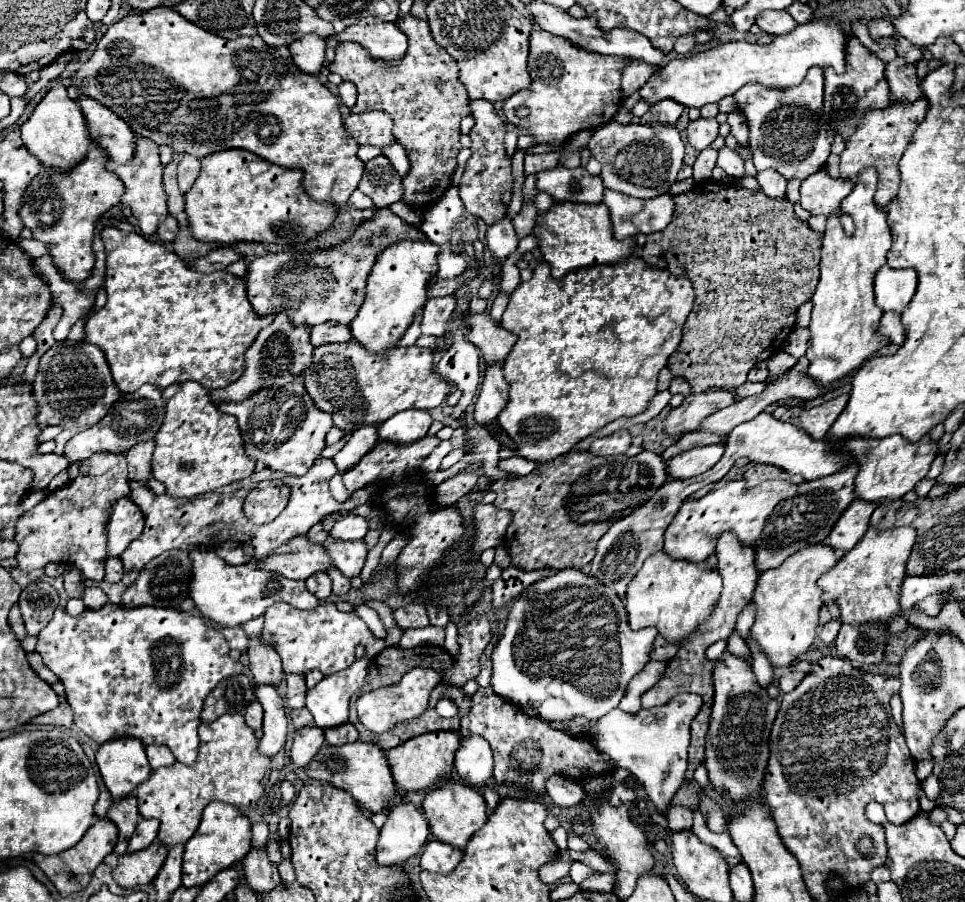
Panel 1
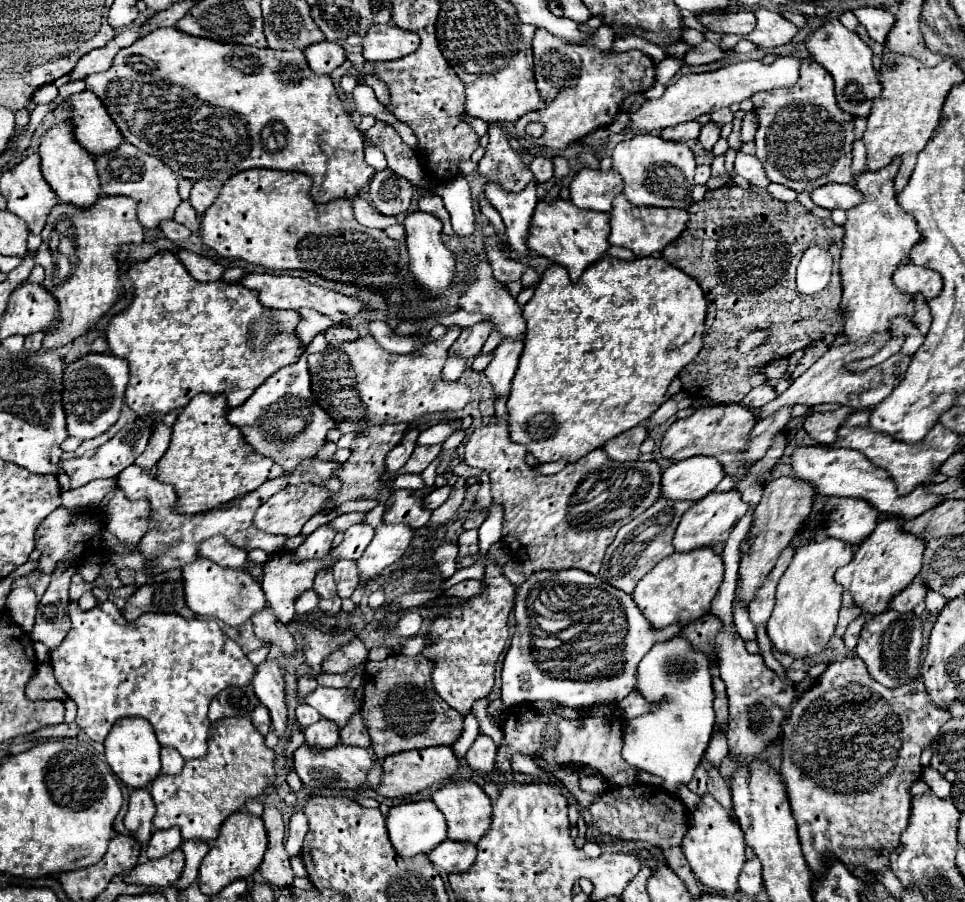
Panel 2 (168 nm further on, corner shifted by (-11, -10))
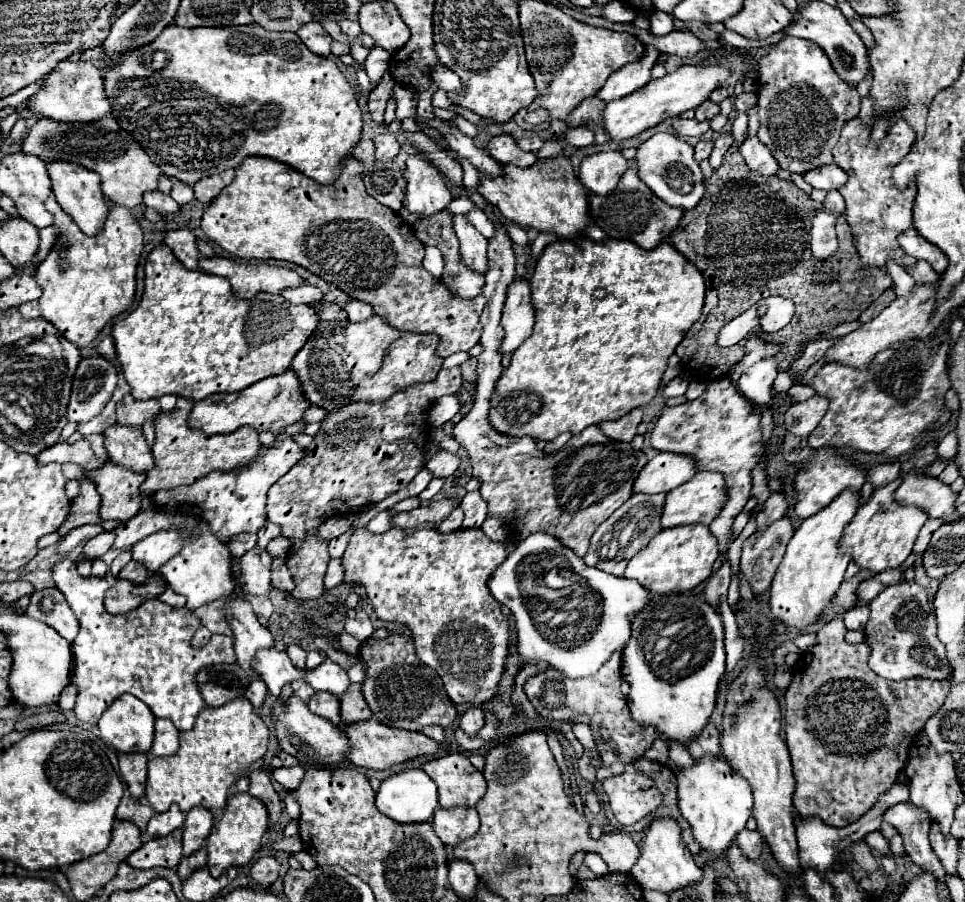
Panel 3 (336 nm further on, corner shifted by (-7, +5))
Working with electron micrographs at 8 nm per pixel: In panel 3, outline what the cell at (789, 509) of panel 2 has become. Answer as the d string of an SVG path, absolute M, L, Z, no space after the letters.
M774 491L770 495L770 499L762 505L760 513L756 515L756 525L758 525L758 531L760 529L768 529L768 525L772 525L774 521L778 521L780 517L784 517L790 509L790 503L788 503L788 495L784 491Z

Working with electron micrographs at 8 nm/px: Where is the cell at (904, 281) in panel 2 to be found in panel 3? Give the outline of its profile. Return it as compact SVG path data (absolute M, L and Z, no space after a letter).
M912 227L898 237L898 243L906 255L914 257L916 261L920 261L920 259L928 261L938 275L944 273L944 269L948 265L948 259L944 257L944 253L940 253L940 249L936 249L934 245L924 241Z

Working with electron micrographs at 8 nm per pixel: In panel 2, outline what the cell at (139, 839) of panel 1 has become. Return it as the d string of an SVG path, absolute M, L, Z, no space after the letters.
M172 826L168 830L156 830L146 846L146 856L156 860L156 858L162 858L164 854L170 854L174 852L176 848L180 848L182 844L182 834L180 834L180 828Z

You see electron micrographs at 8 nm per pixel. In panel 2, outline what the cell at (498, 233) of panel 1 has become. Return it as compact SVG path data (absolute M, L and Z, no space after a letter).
M484 182L484 194L490 200L490 204L498 210L502 216L502 222L506 226L506 240L508 246L518 252L526 254L526 234L532 220L532 212L538 204L536 196L536 184L532 182L522 192L506 192L498 182Z

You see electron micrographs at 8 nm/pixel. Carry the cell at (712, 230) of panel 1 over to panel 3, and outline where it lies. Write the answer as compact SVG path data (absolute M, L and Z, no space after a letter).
M738 147L728 149L722 165L704 179L704 187L706 193L700 203L684 211L680 225L668 235L672 247L694 263L706 281L702 315L676 347L684 371L694 379L722 379L740 361L742 345L718 347L716 339L726 323L760 299L780 295L794 301L796 313L790 325L774 335L766 335L766 339L784 343L794 351L818 333L846 321L856 321L892 285L886 269L862 269L846 215L836 219L838 251L834 263L812 261L808 257L808 239L812 217L820 211L820 203L812 201L792 181L764 177L748 169Z

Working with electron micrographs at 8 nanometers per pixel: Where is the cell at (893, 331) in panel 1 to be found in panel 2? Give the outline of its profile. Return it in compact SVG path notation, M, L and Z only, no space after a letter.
M924 296L916 298L916 310L914 310L914 316L912 316L912 322L914 326L922 332L922 335L928 334L928 328L932 324L932 316L930 316L930 308L928 308L928 300Z

